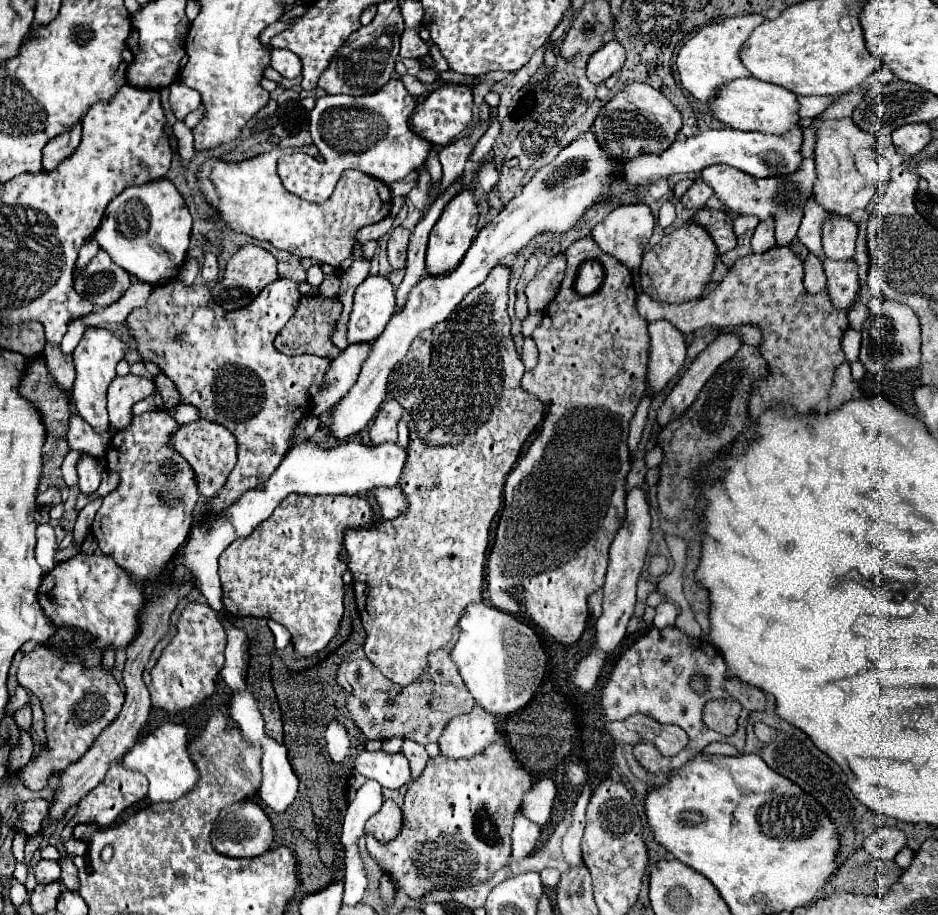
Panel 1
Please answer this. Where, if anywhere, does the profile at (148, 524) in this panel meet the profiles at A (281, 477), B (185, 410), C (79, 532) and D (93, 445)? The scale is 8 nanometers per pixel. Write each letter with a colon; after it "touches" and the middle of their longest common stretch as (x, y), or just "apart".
A: touches (181, 545)
B: touches (174, 418)
C: touches (94, 515)
D: touches (107, 445)

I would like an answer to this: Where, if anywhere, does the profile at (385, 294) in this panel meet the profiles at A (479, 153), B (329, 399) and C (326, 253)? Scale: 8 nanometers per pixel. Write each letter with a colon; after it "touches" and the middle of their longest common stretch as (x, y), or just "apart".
A: apart
B: touches (361, 341)
C: apart

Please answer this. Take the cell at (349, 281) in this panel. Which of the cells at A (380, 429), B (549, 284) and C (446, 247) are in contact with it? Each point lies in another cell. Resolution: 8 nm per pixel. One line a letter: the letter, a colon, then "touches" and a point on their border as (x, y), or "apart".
A: apart
B: apart
C: apart

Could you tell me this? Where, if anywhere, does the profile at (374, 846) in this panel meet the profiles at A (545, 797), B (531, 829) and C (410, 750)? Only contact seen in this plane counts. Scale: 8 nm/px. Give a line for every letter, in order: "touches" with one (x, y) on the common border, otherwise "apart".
A: touches (528, 792)
B: touches (511, 833)
C: touches (421, 770)

